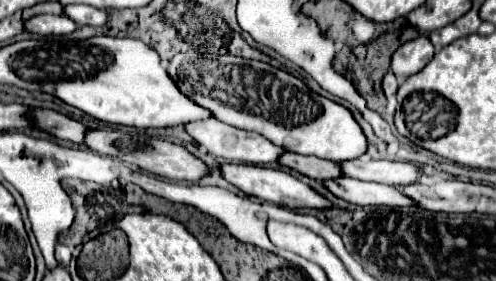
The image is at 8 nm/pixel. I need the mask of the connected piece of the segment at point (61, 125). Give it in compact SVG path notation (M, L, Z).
M35 108L33 116L37 120L37 128L41 128L49 134L55 134L61 140L83 144L83 136L87 134L85 124L81 124L73 118L67 118L55 110L47 110L47 108Z

